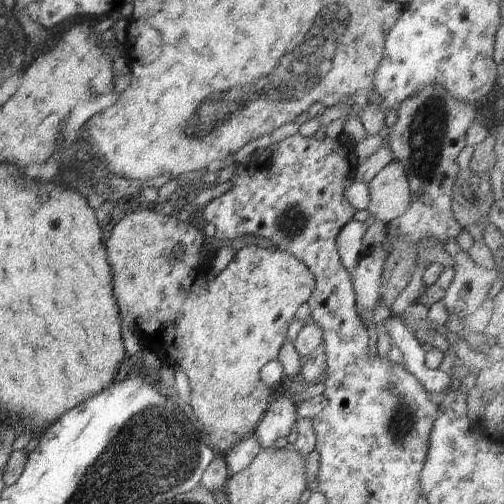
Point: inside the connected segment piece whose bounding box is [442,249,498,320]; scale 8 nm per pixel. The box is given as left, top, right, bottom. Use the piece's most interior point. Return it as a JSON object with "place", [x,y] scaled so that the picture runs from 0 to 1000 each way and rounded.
{"place":[935,563]}

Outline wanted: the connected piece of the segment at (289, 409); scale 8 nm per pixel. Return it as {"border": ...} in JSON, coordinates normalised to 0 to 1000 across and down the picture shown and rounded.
{"border":[[[550,770],[544,794],[506,849],[504,865],[518,889],[546,889],[544,881],[556,869],[571,865],[585,851],[591,829],[585,802]]]}

